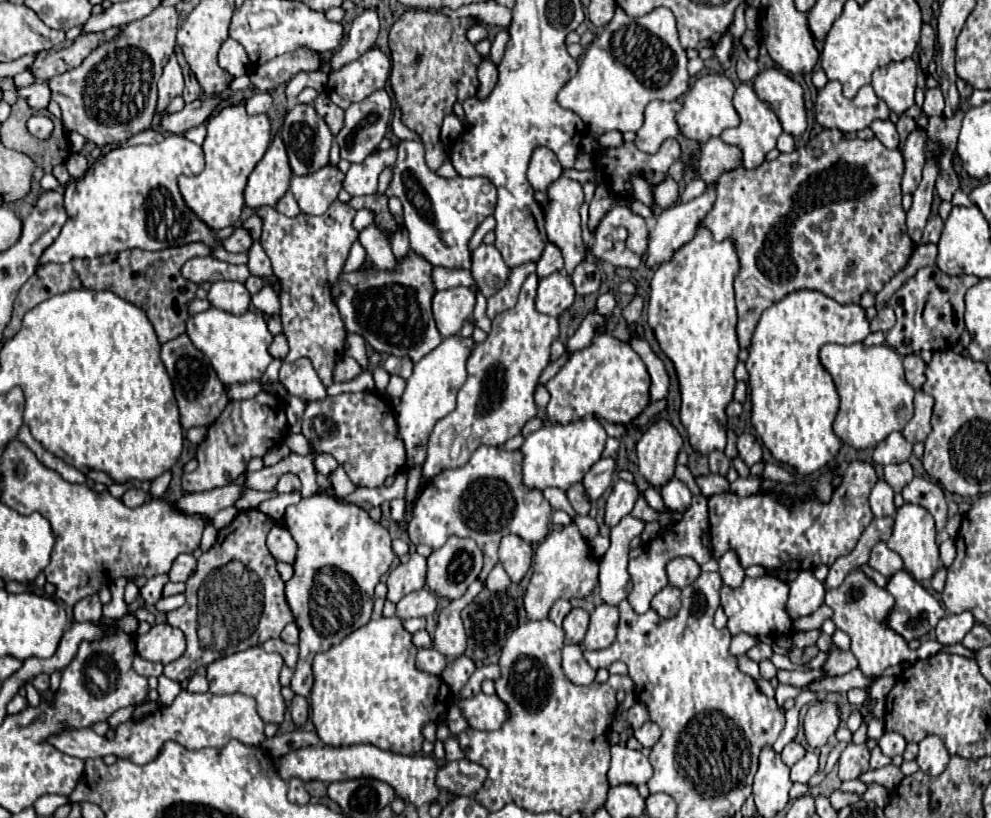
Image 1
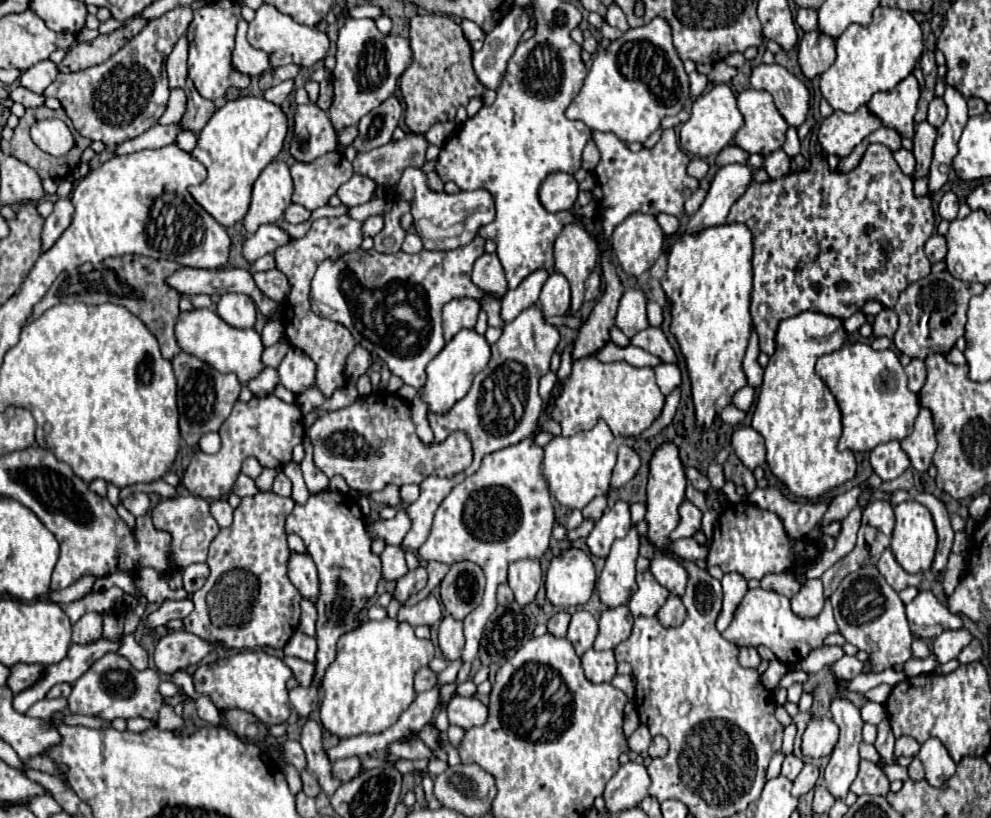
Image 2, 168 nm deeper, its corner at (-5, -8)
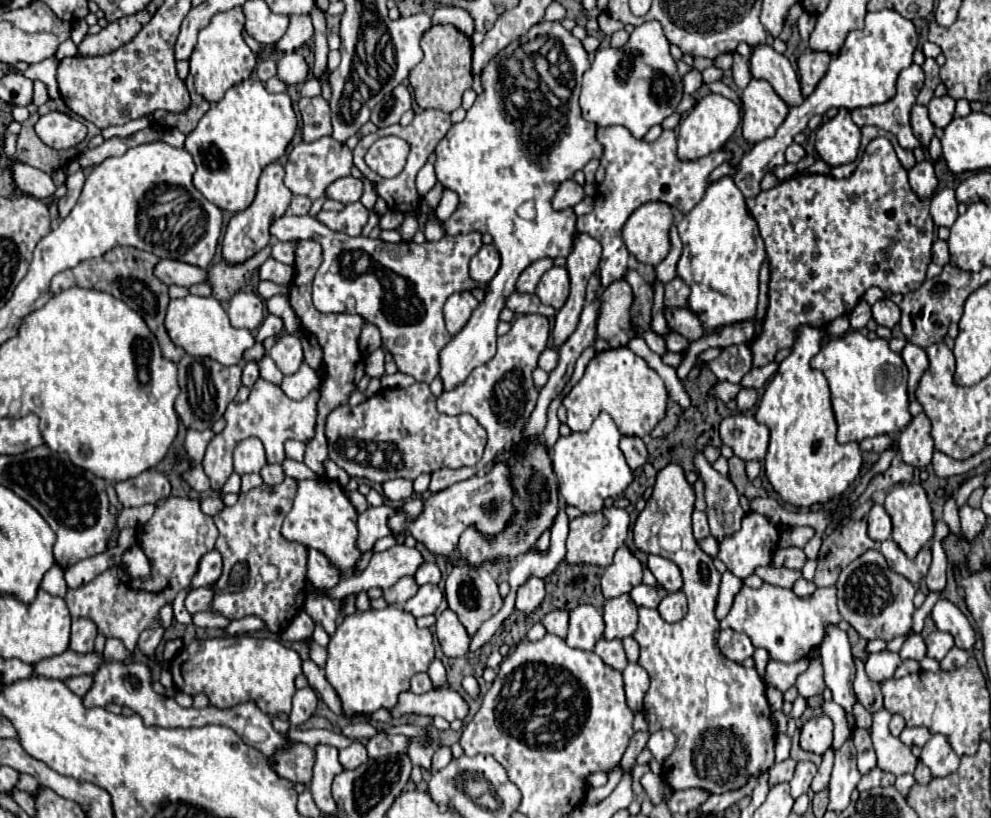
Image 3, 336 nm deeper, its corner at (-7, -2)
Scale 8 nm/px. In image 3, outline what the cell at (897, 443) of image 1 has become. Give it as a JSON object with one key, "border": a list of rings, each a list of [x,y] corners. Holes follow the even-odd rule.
{"border":[[[877,435],[877,437],[871,437],[871,439],[863,439],[863,443],[859,443],[863,451],[877,451],[877,453],[883,453],[885,449],[891,449],[893,447],[893,441],[889,435]]]}

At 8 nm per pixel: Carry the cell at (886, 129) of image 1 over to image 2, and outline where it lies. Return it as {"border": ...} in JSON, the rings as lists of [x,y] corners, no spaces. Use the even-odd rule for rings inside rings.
{"border":[[[899,149],[899,151],[893,153],[893,157],[895,157],[895,161],[899,163],[901,171],[903,171],[905,175],[913,177],[913,169],[915,169],[915,157],[913,157],[913,153],[911,153],[911,151],[905,151],[905,149]]]}

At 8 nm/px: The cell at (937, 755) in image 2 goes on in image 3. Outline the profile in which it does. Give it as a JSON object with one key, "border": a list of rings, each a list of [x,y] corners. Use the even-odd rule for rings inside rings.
{"border":[[[933,735],[925,743],[919,759],[931,769],[933,777],[947,777],[959,767],[959,757],[951,749],[945,735]]]}

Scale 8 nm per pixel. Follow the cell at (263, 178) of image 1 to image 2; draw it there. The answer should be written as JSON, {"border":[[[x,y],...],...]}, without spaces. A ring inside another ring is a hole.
{"border":[[[269,163],[253,187],[251,207],[243,219],[243,229],[253,235],[265,223],[283,219],[285,209],[291,205],[293,181],[287,163]]]}

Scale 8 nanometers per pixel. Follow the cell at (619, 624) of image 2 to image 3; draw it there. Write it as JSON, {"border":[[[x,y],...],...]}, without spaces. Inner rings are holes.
{"border":[[[619,595],[609,599],[603,607],[605,619],[605,639],[625,639],[637,629],[637,607],[631,603],[629,595]]]}

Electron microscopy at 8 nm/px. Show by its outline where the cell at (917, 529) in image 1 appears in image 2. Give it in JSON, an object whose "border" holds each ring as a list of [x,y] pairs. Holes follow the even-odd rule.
{"border":[[[903,501],[895,505],[893,511],[895,511],[895,529],[893,529],[891,551],[895,559],[907,573],[929,571],[935,557],[935,549],[937,549],[937,533],[935,533],[935,525],[929,509],[917,501]]]}

